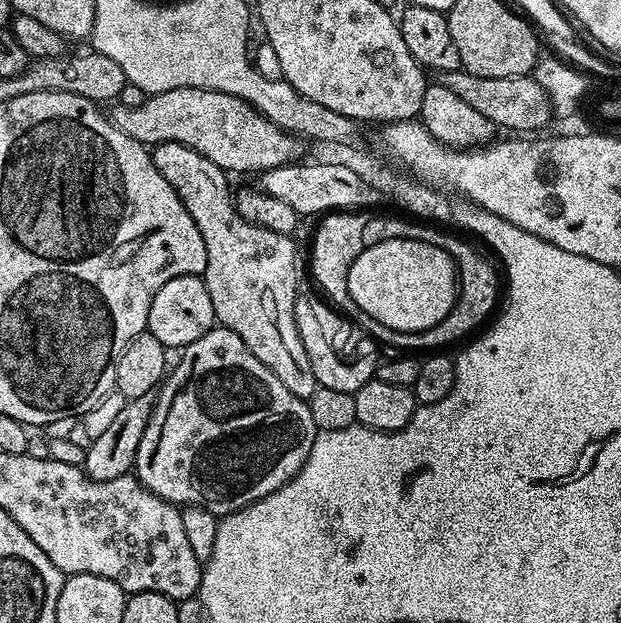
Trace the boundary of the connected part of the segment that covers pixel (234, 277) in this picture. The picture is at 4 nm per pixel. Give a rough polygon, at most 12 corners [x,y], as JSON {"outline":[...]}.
{"outline":[[169,141],[154,167],[206,243],[217,322],[290,395],[318,386],[291,236],[246,223],[229,174]]}

